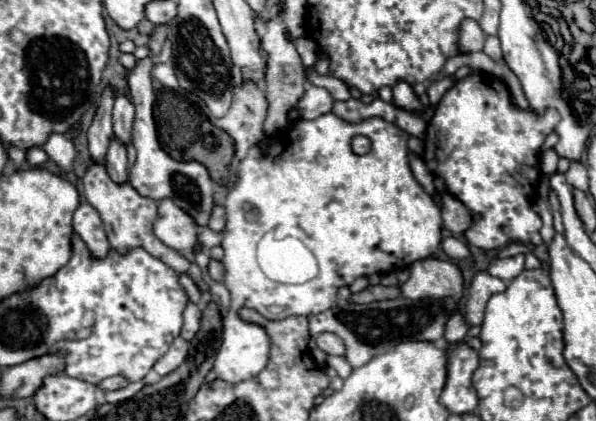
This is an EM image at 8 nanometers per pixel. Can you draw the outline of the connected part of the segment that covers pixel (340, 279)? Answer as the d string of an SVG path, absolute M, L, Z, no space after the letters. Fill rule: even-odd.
M329 113L329 115L323 115L319 119L313 119L313 121L297 121L297 123L291 123L285 131L273 135L273 137L267 137L267 151L261 153L261 149L255 145L251 147L251 153L241 161L239 165L239 181L235 185L235 189L227 195L227 203L225 203L225 209L227 209L227 225L225 225L225 235L223 235L223 243L221 247L225 249L225 257L221 259L223 265L225 265L225 285L231 293L231 305L227 309L227 313L223 315L223 331L221 331L221 347L219 347L219 353L217 353L217 359L215 359L215 373L219 379L223 381L231 381L231 383L239 383L239 381L245 381L245 379L251 379L255 377L255 373L259 373L263 369L263 365L267 365L267 357L269 357L269 351L267 351L267 333L263 327L259 325L251 325L251 323L245 323L239 319L237 315L237 309L241 307L251 307L251 309L257 309L263 317L267 319L285 319L285 317L291 317L291 315L319 315L331 307L335 307L335 301L337 301L337 291L339 287L343 285L351 285L355 279L359 277L369 277L373 273L391 273L395 269L403 269L403 267L409 267L411 263L419 261L419 259L425 259L429 255L433 255L441 243L441 229L443 229L443 219L441 219L441 211L437 209L437 205L433 203L433 199L423 191L423 187L417 183L417 179L413 177L411 173L411 167L409 167L409 149L407 149L407 133L403 129L399 129L395 123L387 123L379 117L373 117L373 119L365 119L361 123L347 123L343 121L341 117ZM355 135L365 135L369 141L371 141L371 151L367 155L355 155L351 151L351 139ZM267 231L275 231L275 233L281 233L281 237L295 237L299 241L303 241L303 245L315 255L317 259L317 275L311 279L311 281L305 281L301 285L283 285L283 283L277 283L277 281L271 281L259 267L257 263L257 243L259 239L267 233Z

